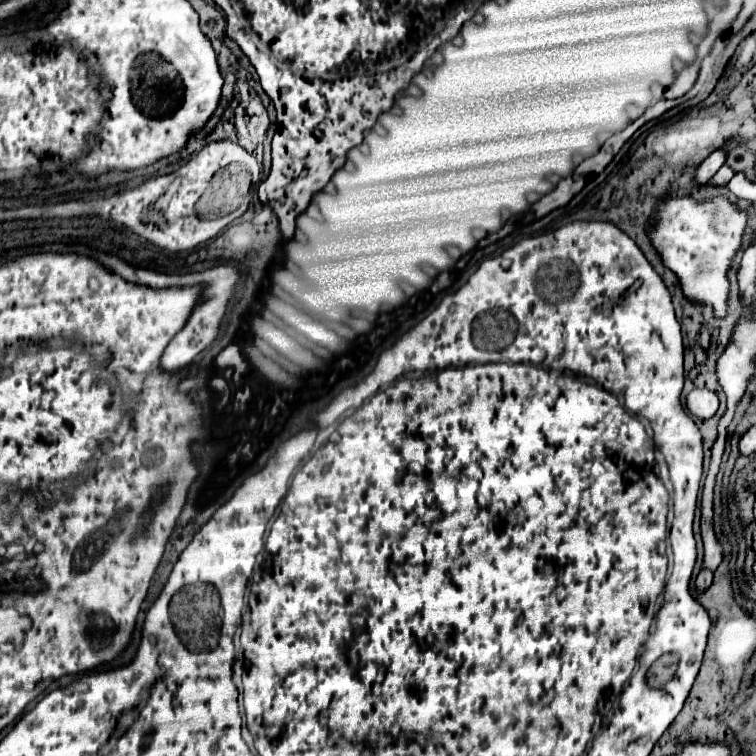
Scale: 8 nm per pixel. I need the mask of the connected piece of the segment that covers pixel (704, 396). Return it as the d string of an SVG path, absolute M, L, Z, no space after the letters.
M694 389L686 397L686 407L694 417L710 419L718 411L718 397L708 389Z

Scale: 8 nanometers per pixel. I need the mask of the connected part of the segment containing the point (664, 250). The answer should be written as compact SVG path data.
M668 197L668 201L658 207L652 227L648 227L654 249L660 253L664 265L680 279L684 295L696 303L712 305L716 317L726 315L728 267L750 225L750 215L749 209L741 209L724 197L710 203L696 203L692 197Z

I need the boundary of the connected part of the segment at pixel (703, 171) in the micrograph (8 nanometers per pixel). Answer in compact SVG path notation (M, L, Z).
M714 151L712 155L708 155L698 167L696 167L696 173L694 173L694 183L696 185L704 185L722 165L724 165L724 151Z

